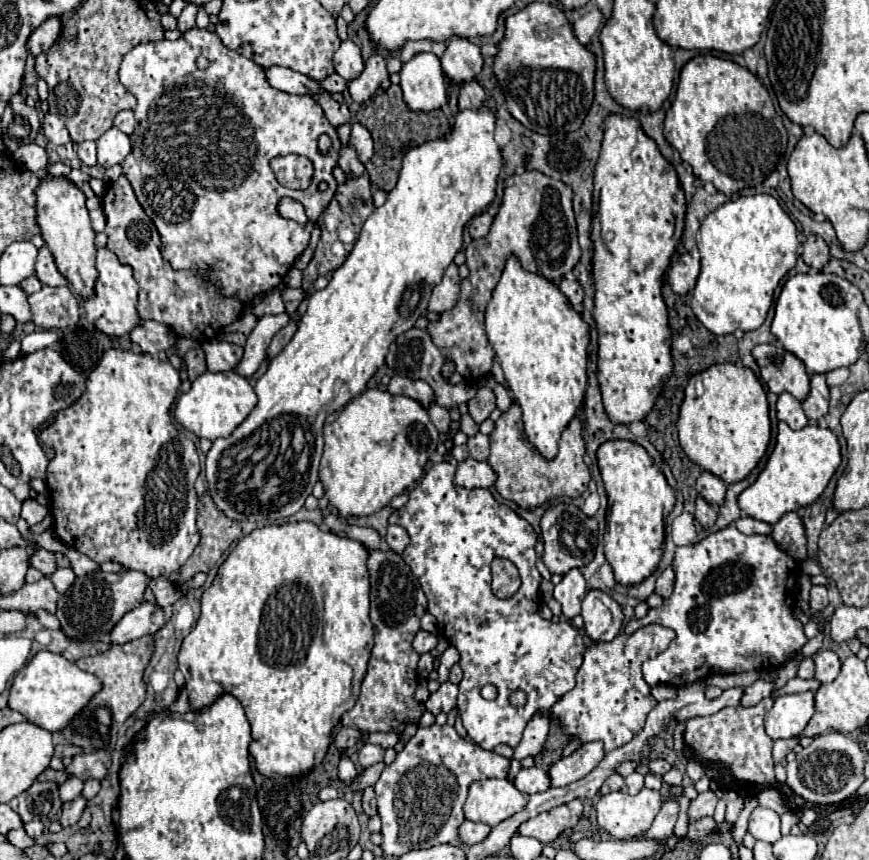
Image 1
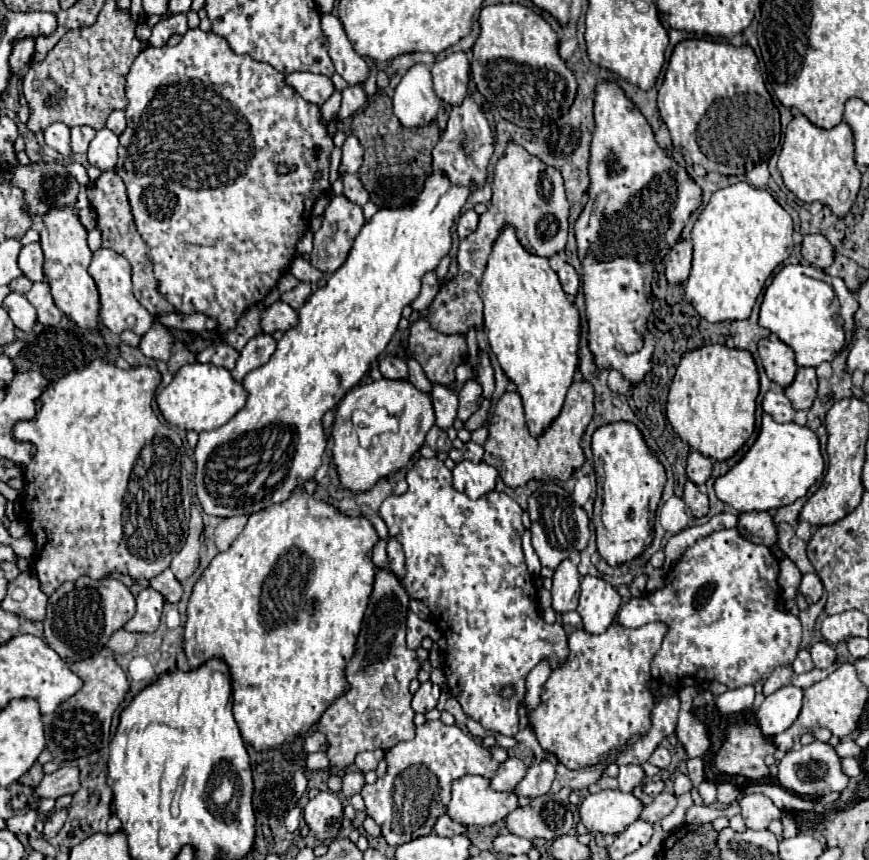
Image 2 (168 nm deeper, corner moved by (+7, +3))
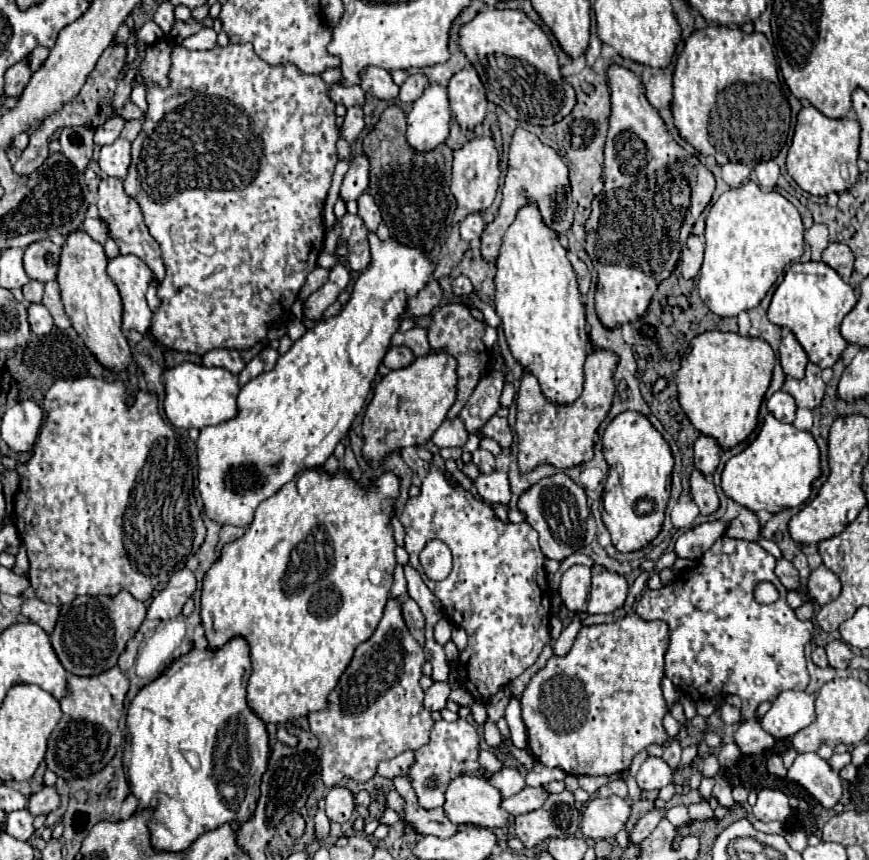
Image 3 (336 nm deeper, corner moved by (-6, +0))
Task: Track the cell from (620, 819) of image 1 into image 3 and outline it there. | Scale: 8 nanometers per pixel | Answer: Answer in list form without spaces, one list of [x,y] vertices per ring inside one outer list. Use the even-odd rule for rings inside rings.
[[[597,797],[591,799],[583,811],[581,831],[591,839],[615,837],[627,823],[631,815],[631,805],[623,797]]]

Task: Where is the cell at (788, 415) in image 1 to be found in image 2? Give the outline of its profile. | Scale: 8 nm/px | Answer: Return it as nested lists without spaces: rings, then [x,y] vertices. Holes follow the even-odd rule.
[[[766,392],[762,400],[762,410],[770,414],[776,422],[792,422],[794,420],[794,408],[790,406],[790,400],[784,396],[784,392]]]

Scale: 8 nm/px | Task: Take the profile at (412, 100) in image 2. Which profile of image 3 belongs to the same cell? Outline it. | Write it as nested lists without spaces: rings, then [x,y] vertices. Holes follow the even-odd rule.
[[[429,83],[407,115],[409,145],[419,153],[435,149],[447,139],[449,121],[451,109],[447,101],[447,87]]]

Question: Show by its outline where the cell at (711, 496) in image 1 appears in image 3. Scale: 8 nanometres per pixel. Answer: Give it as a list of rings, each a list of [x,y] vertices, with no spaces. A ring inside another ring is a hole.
[[[701,435],[695,441],[695,467],[705,477],[713,477],[715,469],[719,467],[719,459],[721,459],[721,447],[715,443],[715,439]]]

